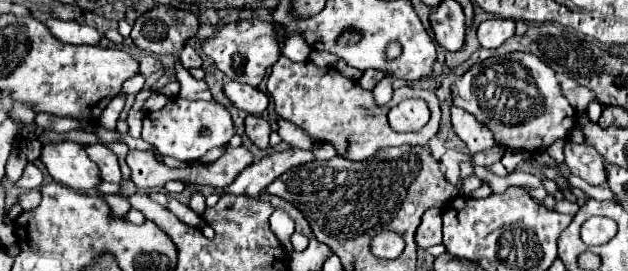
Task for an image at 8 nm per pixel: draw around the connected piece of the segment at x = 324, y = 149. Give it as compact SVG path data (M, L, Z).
M329 143L314 145L312 152L318 160L329 160L337 155L334 146Z

